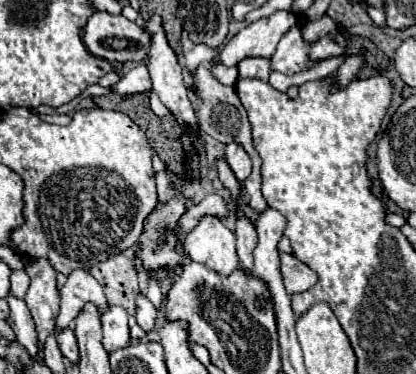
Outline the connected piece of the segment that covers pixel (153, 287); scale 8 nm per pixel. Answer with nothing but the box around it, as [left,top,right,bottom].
[146,279,162,307]

